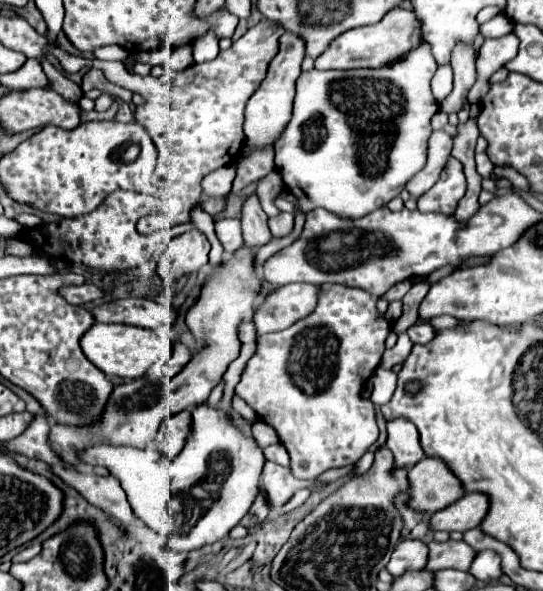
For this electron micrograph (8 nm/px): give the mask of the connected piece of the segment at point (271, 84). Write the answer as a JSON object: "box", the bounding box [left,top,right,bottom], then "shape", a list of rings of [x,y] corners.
{"box":[245,33,305,151],"shape":[[[283,33],[279,37],[279,53],[277,53],[277,63],[269,65],[269,73],[261,87],[253,93],[253,97],[247,103],[245,109],[245,135],[247,135],[247,145],[251,151],[263,149],[263,147],[273,147],[281,133],[285,131],[289,119],[291,119],[291,107],[293,107],[293,97],[295,97],[295,81],[301,75],[301,61],[305,57],[305,43],[299,41],[299,37],[293,37],[293,33]]]}

